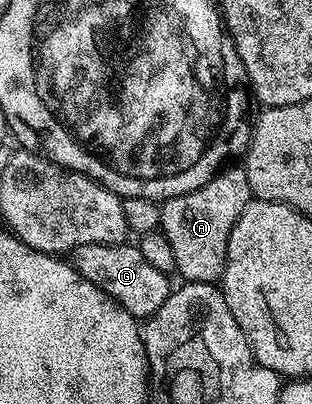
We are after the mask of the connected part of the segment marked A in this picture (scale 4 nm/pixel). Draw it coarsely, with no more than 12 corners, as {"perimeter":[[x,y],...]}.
{"perimeter":[[239,165],[162,200],[159,225],[186,282],[218,284],[253,198]]}

